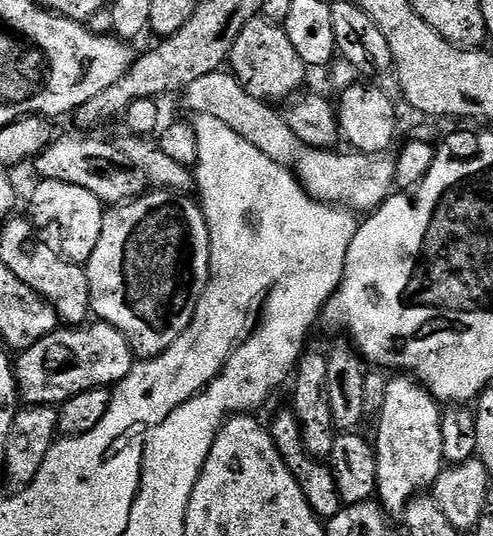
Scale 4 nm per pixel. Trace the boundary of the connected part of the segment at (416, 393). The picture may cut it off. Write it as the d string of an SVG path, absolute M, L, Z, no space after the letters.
M393 377L389 379L387 397L383 397L383 409L376 416L377 439L375 438L375 450L377 453L376 498L390 516L404 516L409 507L409 502L416 495L428 492L446 466L443 457L442 410L442 404L438 403L433 394L427 388L422 387L416 379L412 377Z

